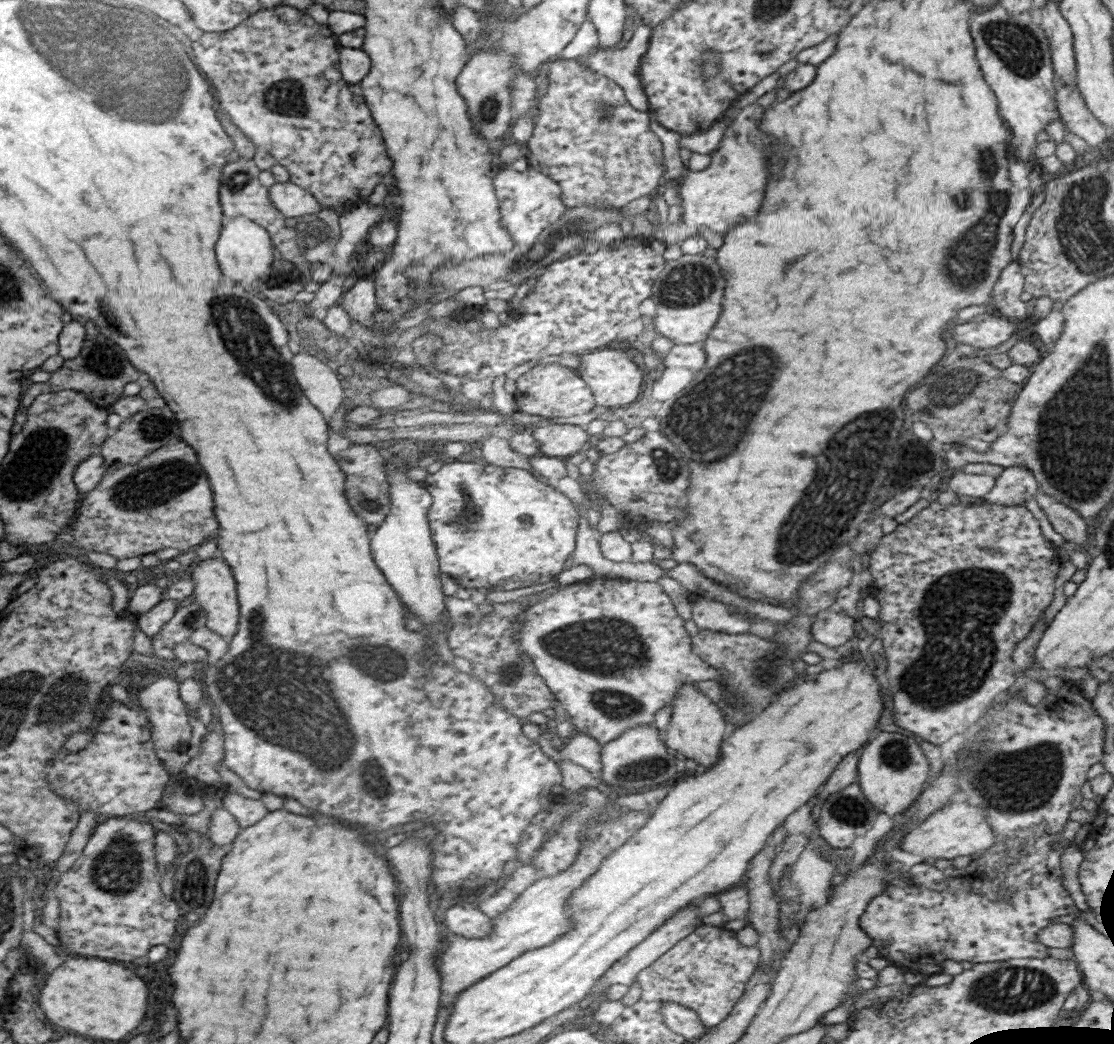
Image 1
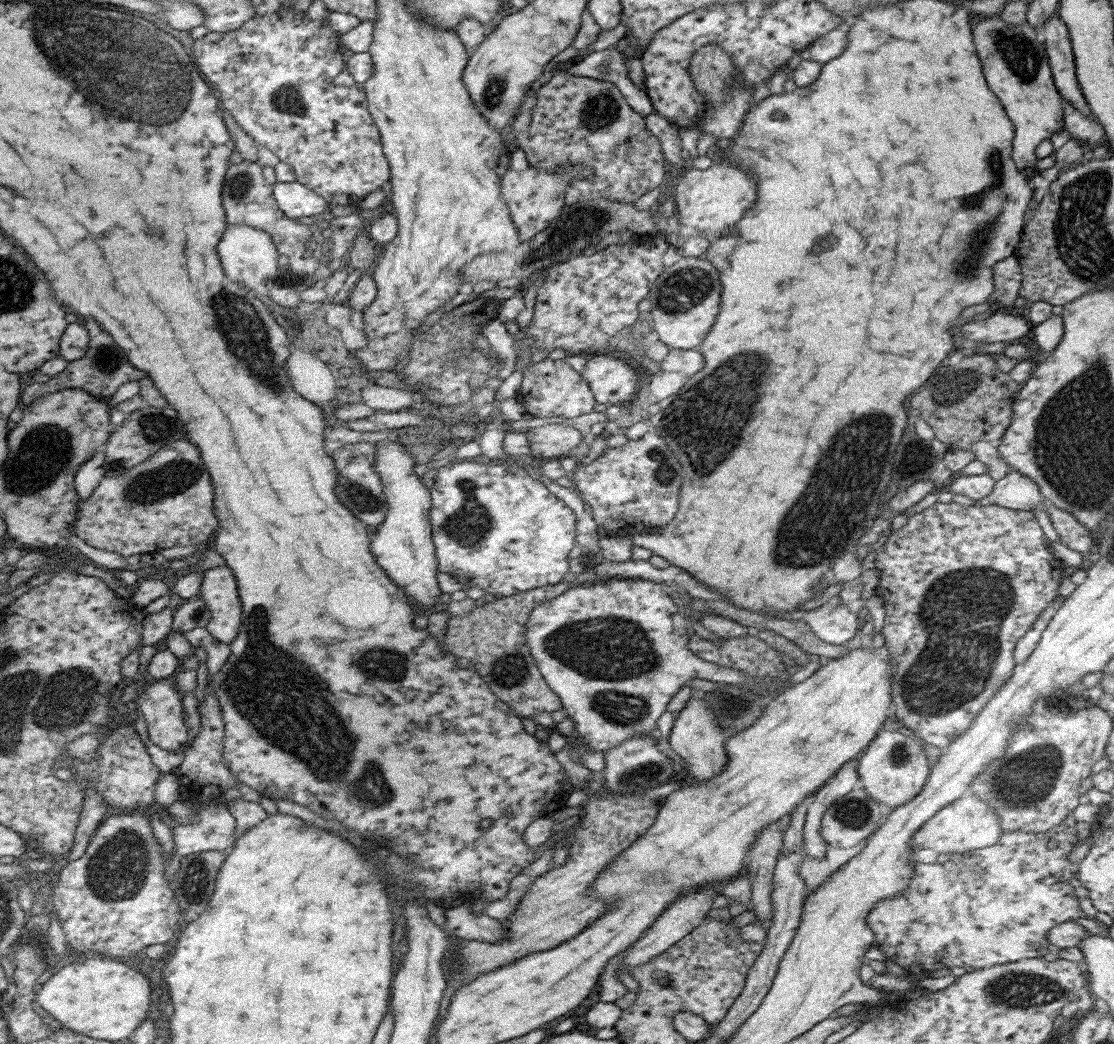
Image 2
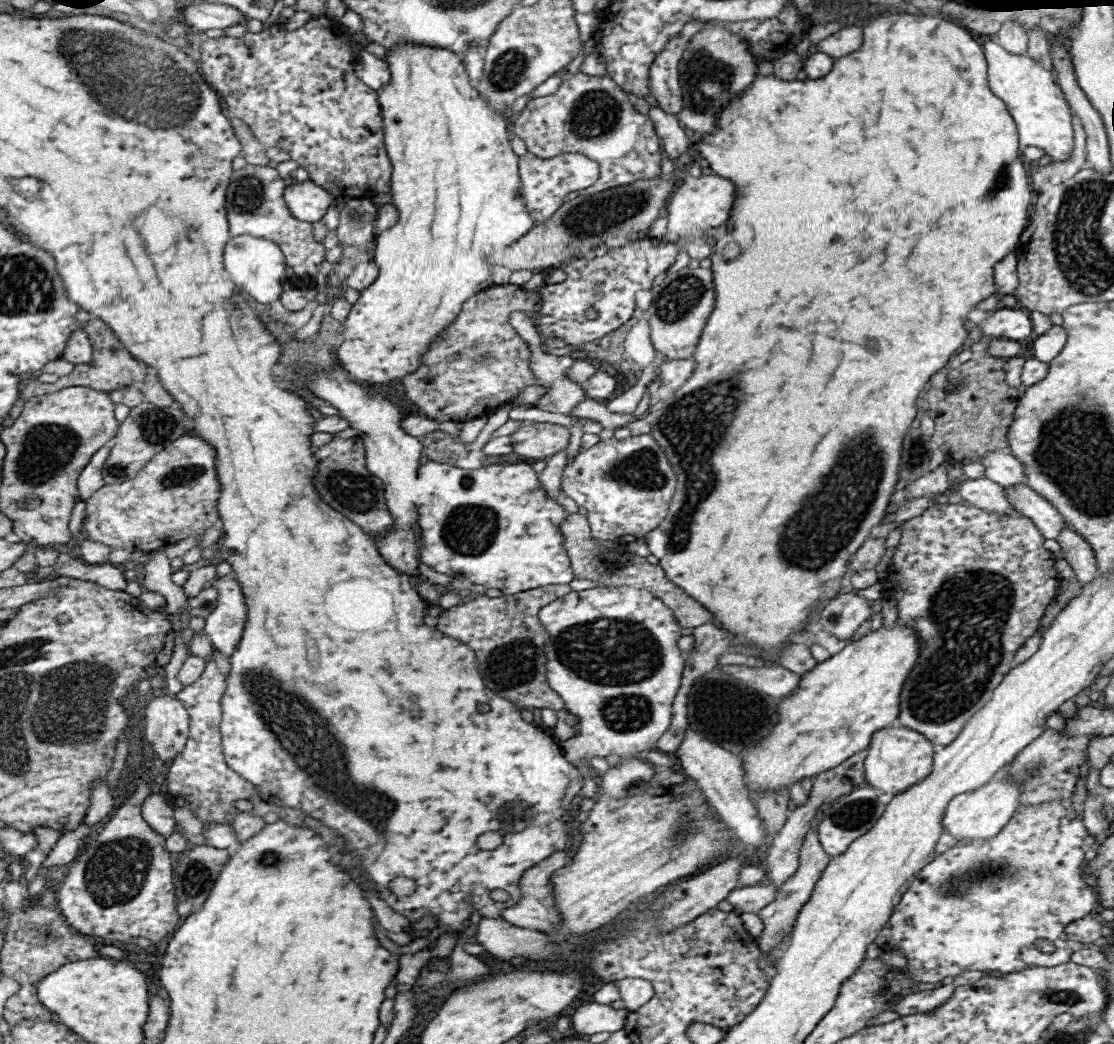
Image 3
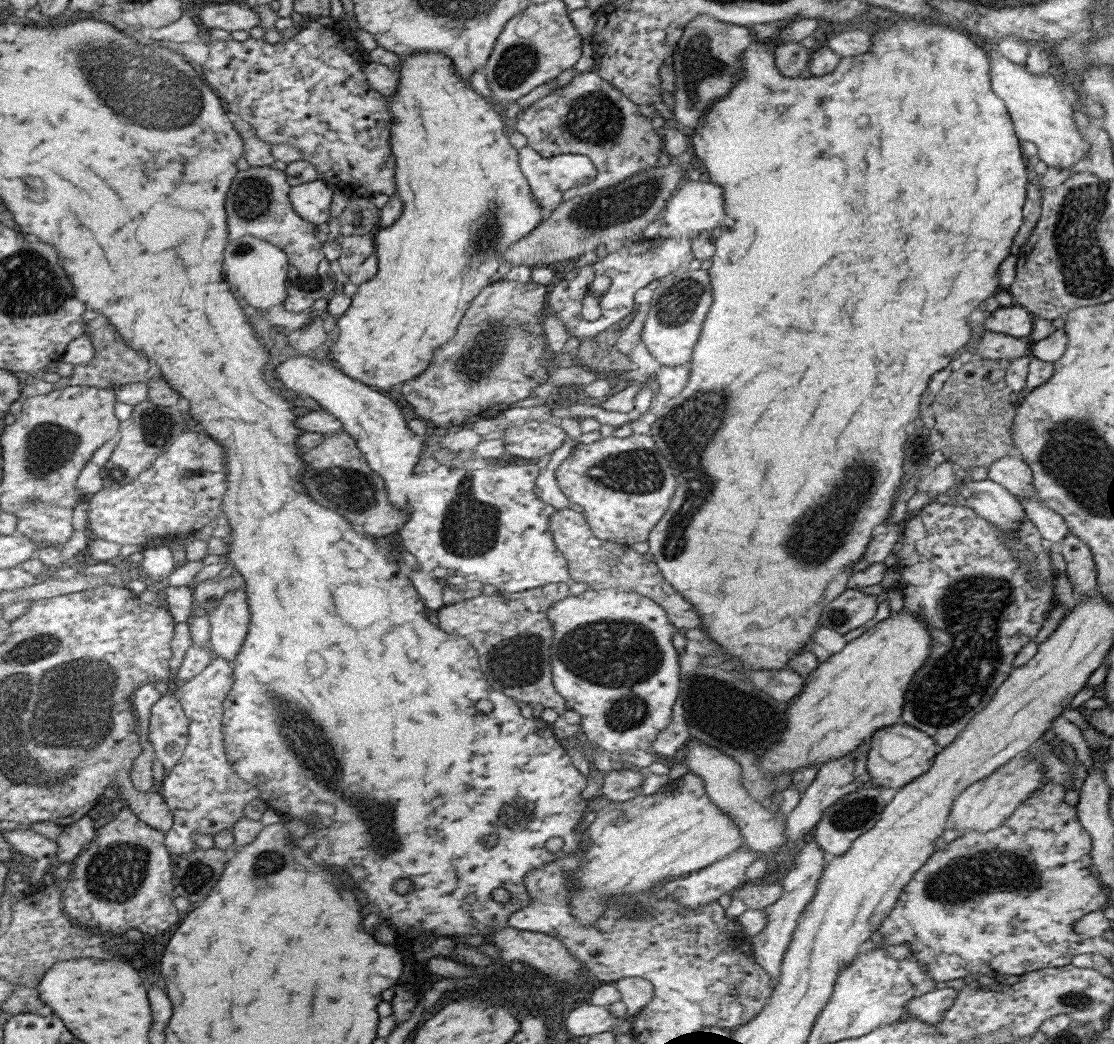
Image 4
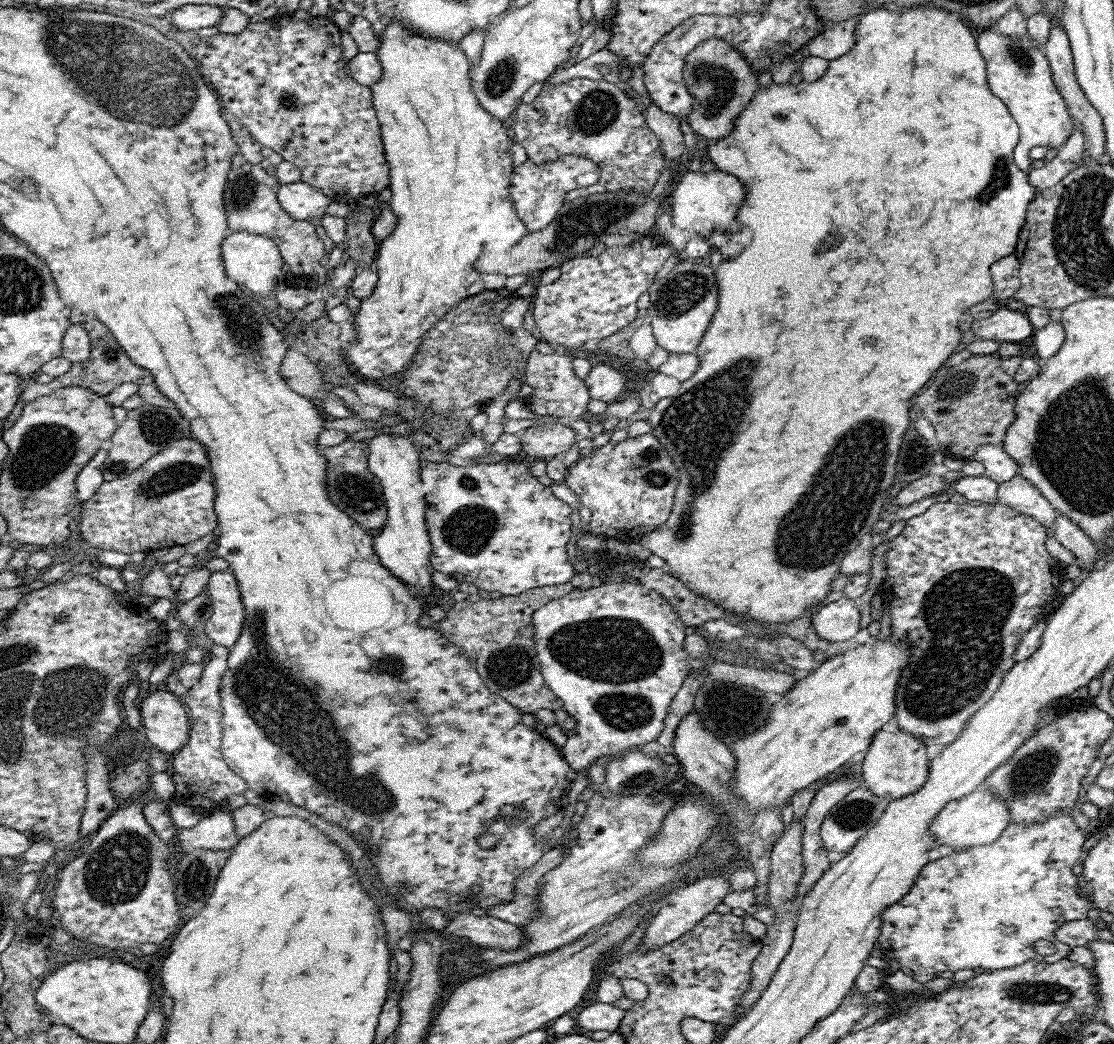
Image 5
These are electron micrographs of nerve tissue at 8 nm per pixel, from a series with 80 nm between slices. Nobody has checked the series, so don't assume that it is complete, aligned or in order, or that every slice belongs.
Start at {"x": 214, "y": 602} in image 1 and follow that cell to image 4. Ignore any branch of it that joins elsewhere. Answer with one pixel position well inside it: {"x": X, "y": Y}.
{"x": 228, "y": 623}

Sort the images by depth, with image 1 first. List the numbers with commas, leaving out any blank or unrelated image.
1, 2, 5, 3, 4

